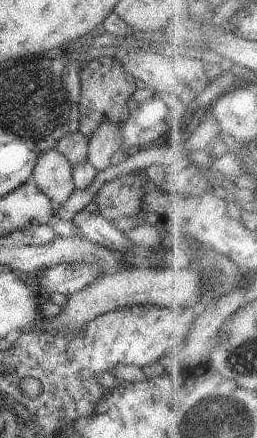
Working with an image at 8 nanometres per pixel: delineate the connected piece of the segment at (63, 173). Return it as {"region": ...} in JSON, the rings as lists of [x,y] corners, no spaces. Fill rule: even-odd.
{"region":[[[55,148],[39,154],[32,180],[56,208],[62,206],[75,190],[72,168],[67,158]]]}

